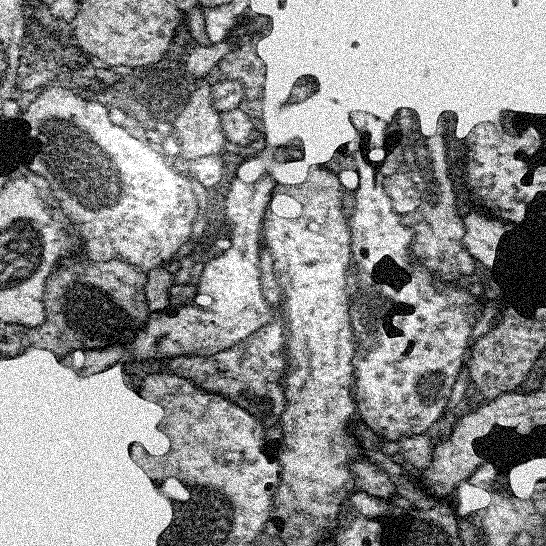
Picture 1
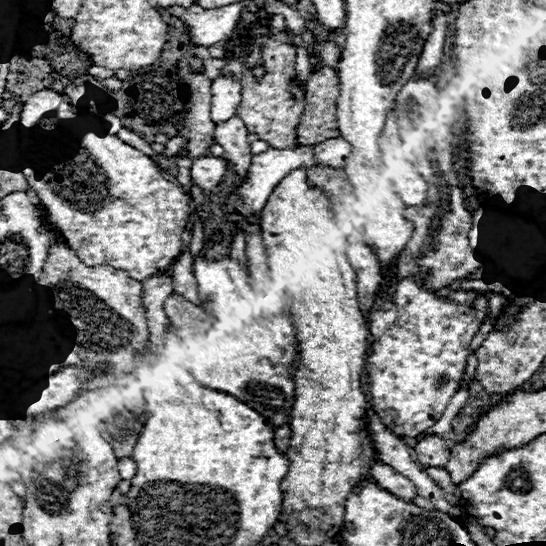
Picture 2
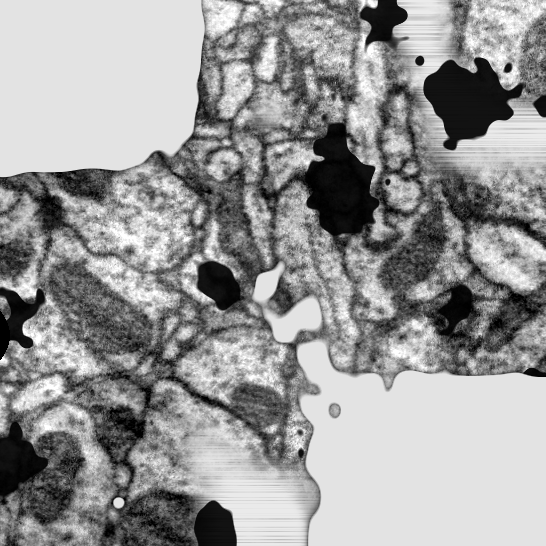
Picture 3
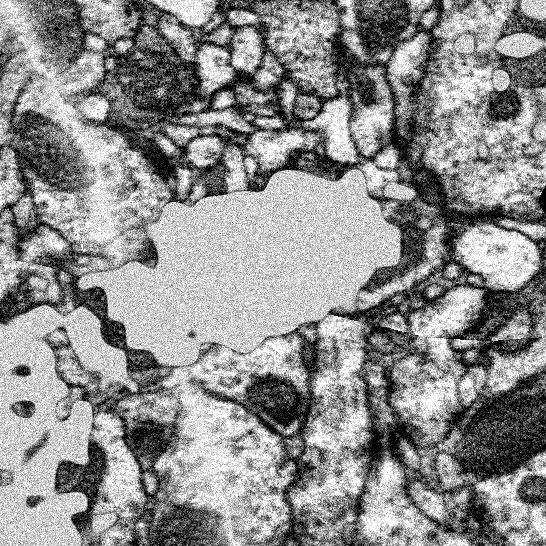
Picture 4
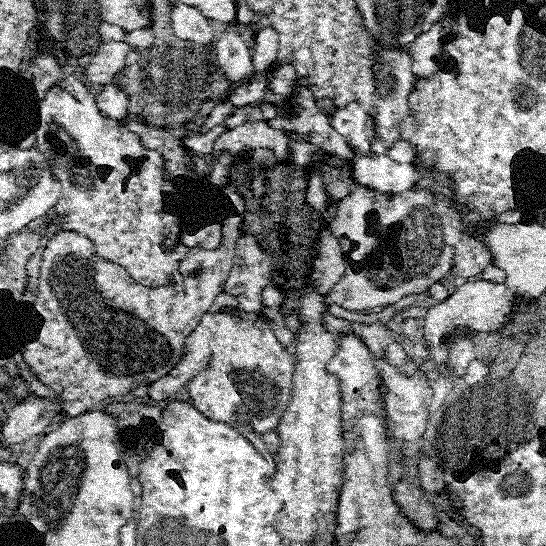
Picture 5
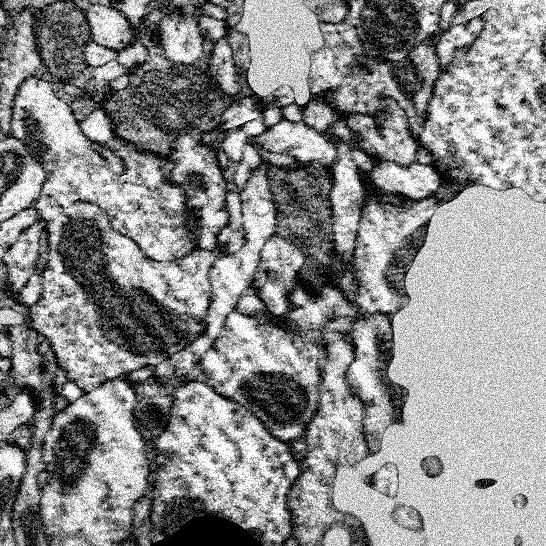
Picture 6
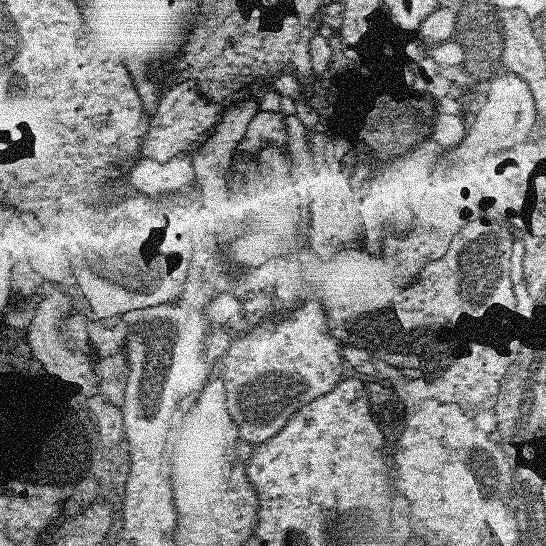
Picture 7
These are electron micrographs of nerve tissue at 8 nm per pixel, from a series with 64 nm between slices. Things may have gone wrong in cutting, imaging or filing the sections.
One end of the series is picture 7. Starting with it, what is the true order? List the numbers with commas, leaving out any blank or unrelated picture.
7, 6, 5, 4, 3, 2, 1

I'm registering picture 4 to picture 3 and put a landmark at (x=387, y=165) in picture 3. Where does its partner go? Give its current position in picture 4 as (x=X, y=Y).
(x=363, y=154)

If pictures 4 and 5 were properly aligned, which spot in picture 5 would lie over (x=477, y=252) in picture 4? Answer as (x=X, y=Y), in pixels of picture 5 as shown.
(x=494, y=248)

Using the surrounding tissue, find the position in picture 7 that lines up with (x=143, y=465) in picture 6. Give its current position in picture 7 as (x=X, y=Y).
(x=403, y=462)

